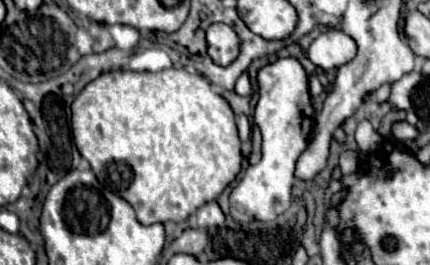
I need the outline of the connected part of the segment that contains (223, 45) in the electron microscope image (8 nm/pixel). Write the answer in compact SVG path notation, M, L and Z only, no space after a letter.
M212 24L206 30L206 40L208 40L208 54L216 64L228 66L238 56L240 40L230 26Z

